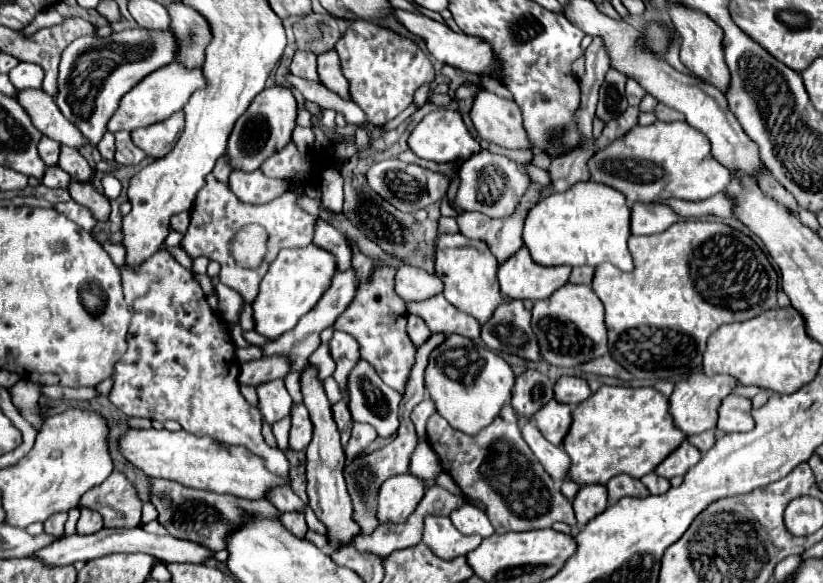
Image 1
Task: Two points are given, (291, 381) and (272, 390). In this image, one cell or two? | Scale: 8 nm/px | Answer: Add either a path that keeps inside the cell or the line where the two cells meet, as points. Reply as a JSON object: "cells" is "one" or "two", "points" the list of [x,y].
{"cells":"two","points":[[284,379],[285,387],[287,388],[287,391],[289,391],[289,393],[291,394],[293,403]]}

